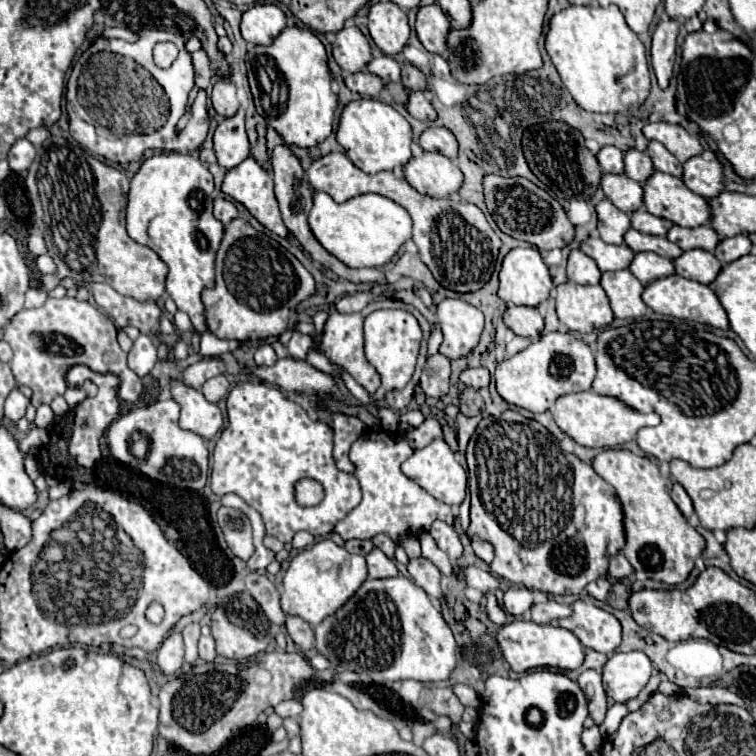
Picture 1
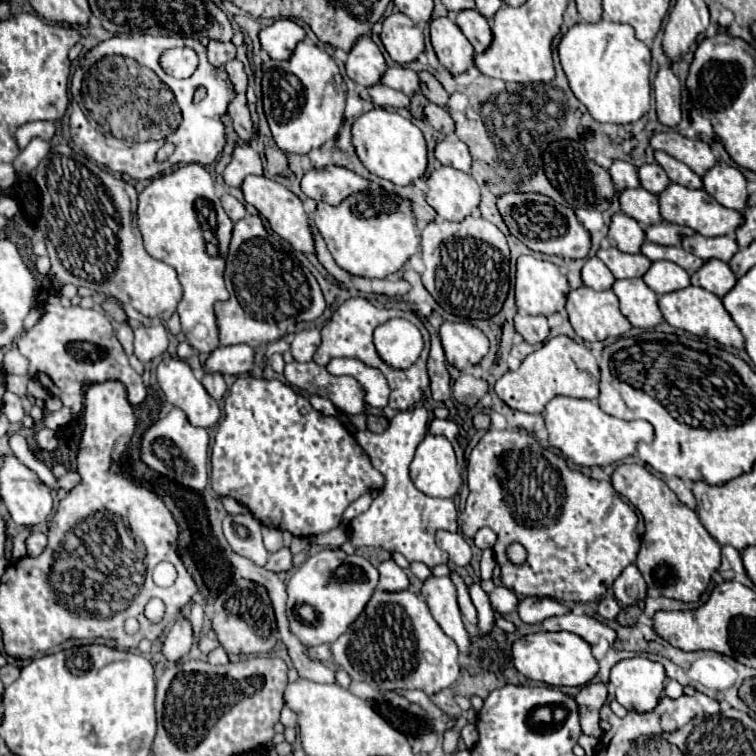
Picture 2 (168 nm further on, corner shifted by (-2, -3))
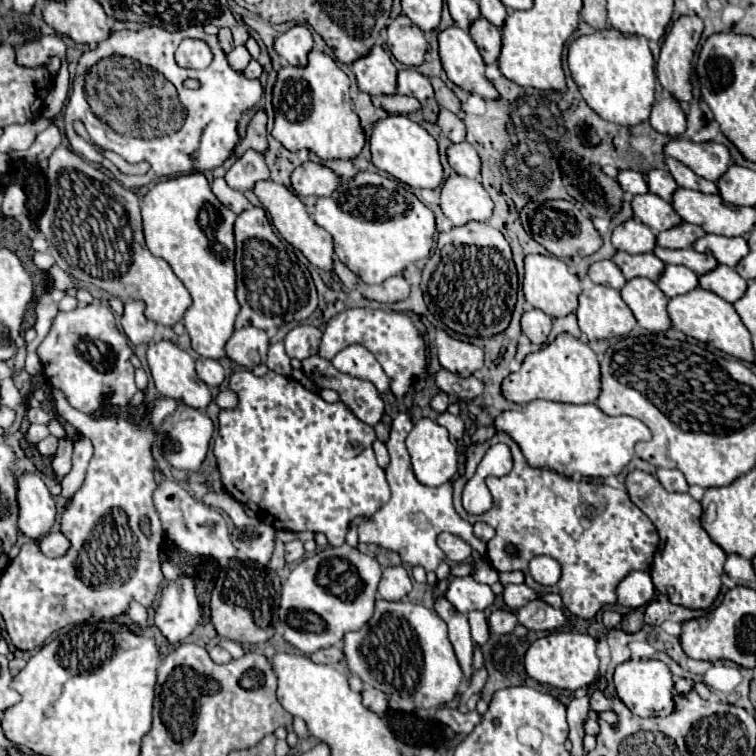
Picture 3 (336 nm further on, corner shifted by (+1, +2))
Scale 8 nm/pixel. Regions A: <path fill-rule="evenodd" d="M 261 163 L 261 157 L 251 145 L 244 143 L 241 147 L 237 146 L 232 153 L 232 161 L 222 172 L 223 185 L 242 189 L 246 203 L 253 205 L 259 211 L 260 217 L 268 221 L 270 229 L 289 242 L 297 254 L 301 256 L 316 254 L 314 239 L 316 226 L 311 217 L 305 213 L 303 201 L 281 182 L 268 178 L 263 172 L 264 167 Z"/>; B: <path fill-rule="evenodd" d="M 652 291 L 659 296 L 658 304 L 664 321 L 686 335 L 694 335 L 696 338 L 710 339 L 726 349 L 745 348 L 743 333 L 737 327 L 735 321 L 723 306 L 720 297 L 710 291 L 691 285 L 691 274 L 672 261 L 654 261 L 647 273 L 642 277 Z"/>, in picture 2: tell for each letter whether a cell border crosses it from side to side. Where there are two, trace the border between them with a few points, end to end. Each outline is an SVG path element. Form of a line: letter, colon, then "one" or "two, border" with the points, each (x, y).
A: two, border (264, 175), (248, 175), (242, 181), (240, 188)
B: two, border (691, 285), (675, 290), (659, 296)

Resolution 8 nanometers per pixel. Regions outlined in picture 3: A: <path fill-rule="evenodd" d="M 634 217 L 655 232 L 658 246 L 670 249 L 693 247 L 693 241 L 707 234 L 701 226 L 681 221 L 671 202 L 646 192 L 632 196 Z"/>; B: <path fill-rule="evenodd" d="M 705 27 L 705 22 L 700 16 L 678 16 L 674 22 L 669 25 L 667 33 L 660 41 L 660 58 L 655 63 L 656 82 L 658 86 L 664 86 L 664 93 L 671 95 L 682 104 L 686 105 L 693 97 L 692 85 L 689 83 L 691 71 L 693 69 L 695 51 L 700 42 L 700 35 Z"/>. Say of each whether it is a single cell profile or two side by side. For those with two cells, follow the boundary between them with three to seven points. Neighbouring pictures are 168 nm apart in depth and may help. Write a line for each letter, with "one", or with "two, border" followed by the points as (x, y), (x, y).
A: two, border (681, 223), (673, 224), (655, 233)
B: one

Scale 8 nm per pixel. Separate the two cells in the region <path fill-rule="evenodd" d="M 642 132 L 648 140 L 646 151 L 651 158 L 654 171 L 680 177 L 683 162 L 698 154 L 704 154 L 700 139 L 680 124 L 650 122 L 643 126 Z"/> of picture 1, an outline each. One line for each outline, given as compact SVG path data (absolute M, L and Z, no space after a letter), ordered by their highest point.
M662 121L650 122L643 126L642 132L648 141L661 142L679 162L683 163L693 156L704 154L700 139L689 133L680 124Z
M648 141L647 154L654 166L654 171L665 172L680 177L683 172L682 162L679 162L661 142Z

